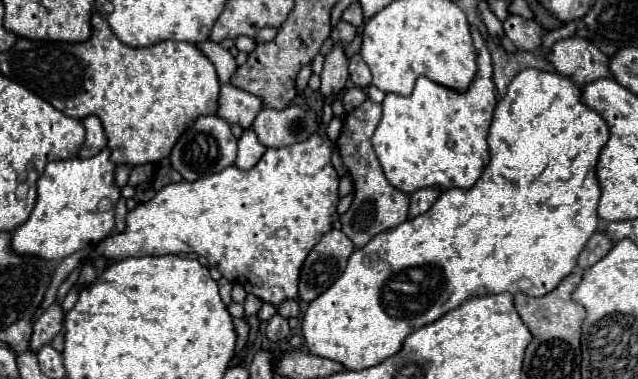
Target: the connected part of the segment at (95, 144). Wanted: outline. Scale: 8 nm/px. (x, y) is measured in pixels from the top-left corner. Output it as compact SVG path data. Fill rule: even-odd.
M87 116L83 120L83 126L87 130L87 138L79 150L79 158L93 158L95 154L99 154L99 150L107 146L107 138L105 138L101 120L97 116Z

